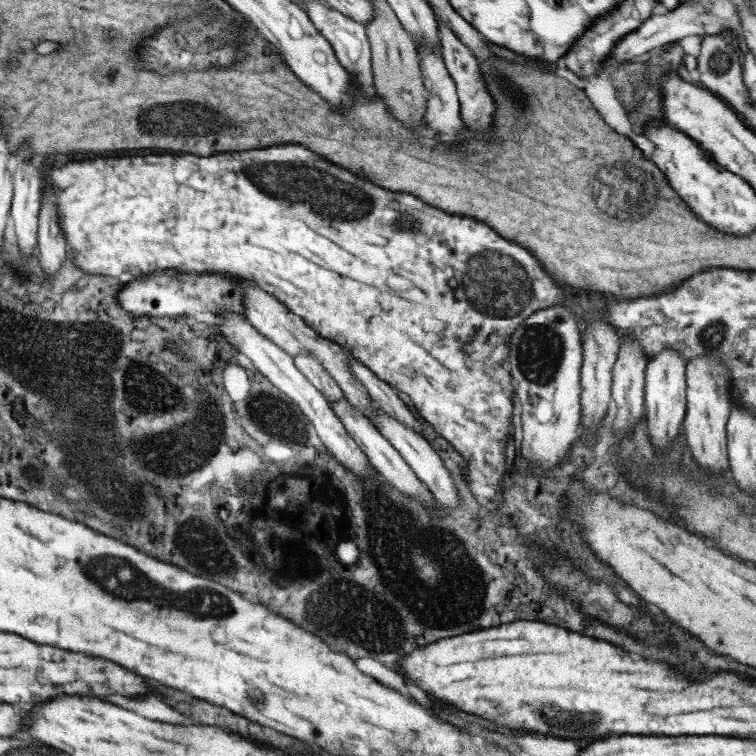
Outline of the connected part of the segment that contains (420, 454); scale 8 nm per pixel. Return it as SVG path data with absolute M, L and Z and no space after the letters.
M377 404L373 408L374 424L380 431L380 434L390 442L390 444L400 453L400 456L408 463L412 472L417 478L432 492L435 500L446 507L456 508L460 505L461 497L458 489L454 485L450 472L444 467L439 454L426 441L424 436L416 433L412 427L406 427L404 423L390 417L384 410L381 410Z

